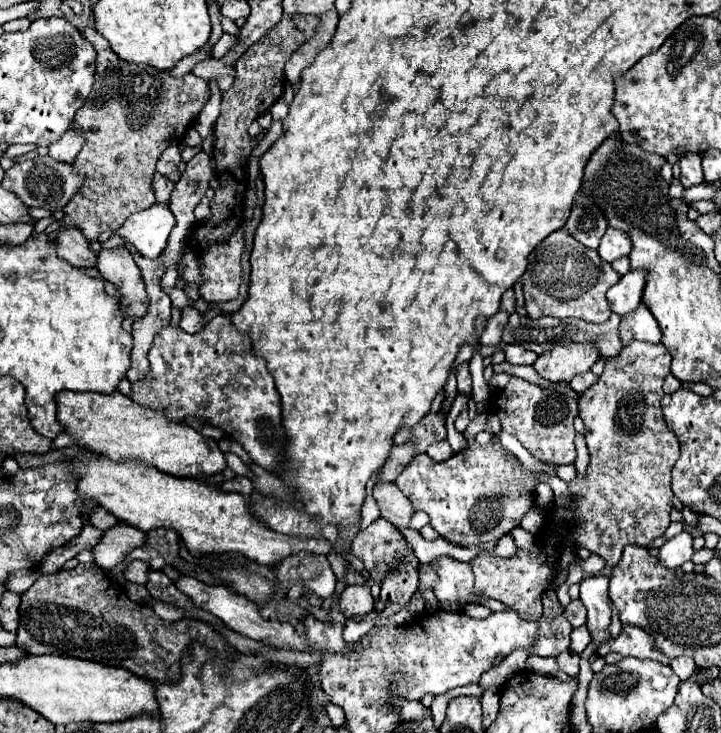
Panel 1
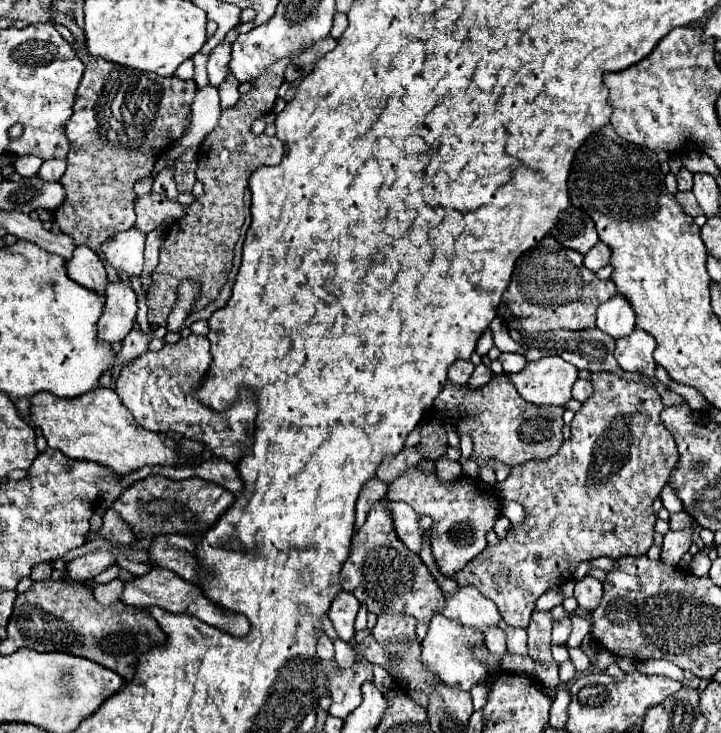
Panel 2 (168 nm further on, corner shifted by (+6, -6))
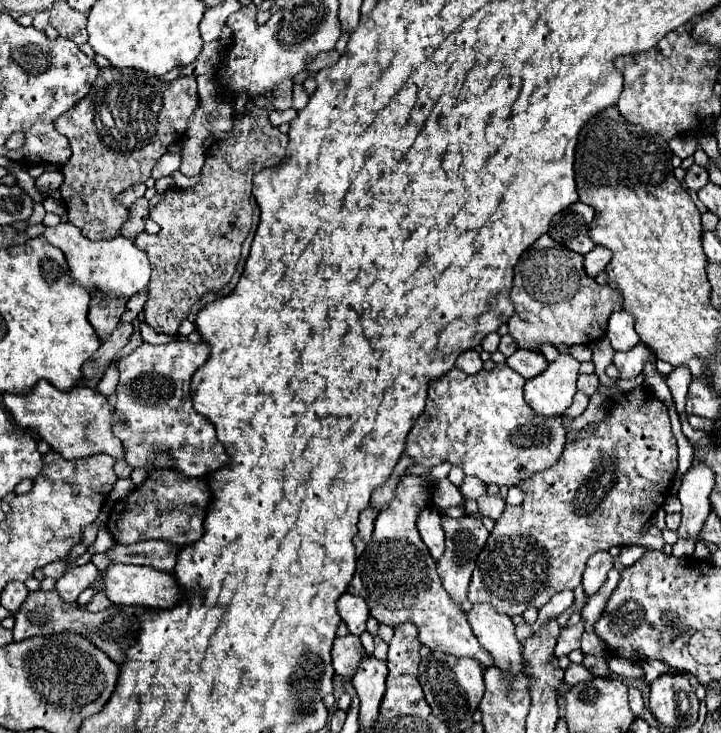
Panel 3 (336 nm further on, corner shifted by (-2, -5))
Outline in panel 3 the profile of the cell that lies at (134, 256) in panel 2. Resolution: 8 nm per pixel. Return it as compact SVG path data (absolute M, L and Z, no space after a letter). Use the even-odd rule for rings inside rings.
M60 223L58 227L46 227L42 233L52 245L62 249L68 257L70 277L84 287L86 291L94 293L100 291L108 299L130 299L136 293L142 293L150 281L150 263L142 249L136 249L132 239L114 237L106 241L90 241L84 239L80 229L70 223Z

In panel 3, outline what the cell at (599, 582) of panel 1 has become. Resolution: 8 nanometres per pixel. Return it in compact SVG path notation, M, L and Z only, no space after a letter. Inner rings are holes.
M608 551L604 553L594 553L588 563L586 563L586 569L584 569L584 579L582 579L582 585L584 585L584 591L588 595L594 595L606 581L606 575L608 571L612 569L612 557Z

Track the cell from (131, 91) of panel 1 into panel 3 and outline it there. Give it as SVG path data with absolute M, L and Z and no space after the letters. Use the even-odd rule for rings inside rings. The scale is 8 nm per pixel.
M102 69L90 93L76 103L70 111L60 115L54 121L56 131L66 135L72 147L72 157L62 167L64 183L60 185L60 193L70 217L70 223L76 225L84 237L88 239L112 239L118 235L122 223L128 219L128 209L116 203L116 195L124 189L148 181L152 167L166 153L168 145L180 141L186 133L188 119L198 105L196 77L178 77L172 83L162 83L158 77L150 77L142 71L134 69Z

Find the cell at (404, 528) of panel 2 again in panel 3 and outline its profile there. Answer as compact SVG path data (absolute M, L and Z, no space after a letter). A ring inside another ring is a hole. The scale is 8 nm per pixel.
M424 509L418 517L418 531L422 535L422 541L430 549L430 555L438 561L444 553L444 531L440 525L440 513L434 509Z

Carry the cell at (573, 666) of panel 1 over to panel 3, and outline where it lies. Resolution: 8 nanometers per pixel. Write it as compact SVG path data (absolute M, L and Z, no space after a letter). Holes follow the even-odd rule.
M570 663L570 667L566 669L564 673L564 683L566 685L578 685L582 681L588 681L592 679L594 675L584 667L584 665L576 665L576 663Z

